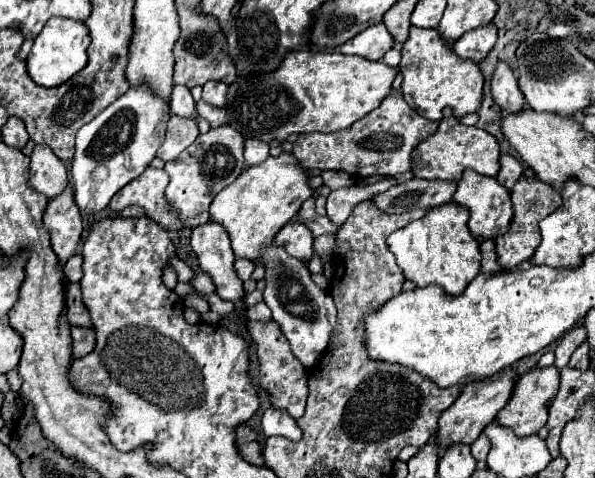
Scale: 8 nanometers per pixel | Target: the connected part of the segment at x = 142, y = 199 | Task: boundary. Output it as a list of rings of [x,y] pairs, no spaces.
[[[150,166],[142,176],[138,176],[134,182],[130,182],[130,186],[124,186],[110,200],[110,208],[114,212],[120,212],[126,206],[136,204],[136,206],[144,208],[146,216],[152,218],[162,228],[166,228],[170,232],[184,230],[186,226],[182,226],[182,222],[178,222],[178,212],[174,212],[174,206],[170,206],[170,202],[166,202],[166,196],[164,196],[168,180],[170,178],[164,170]]]

